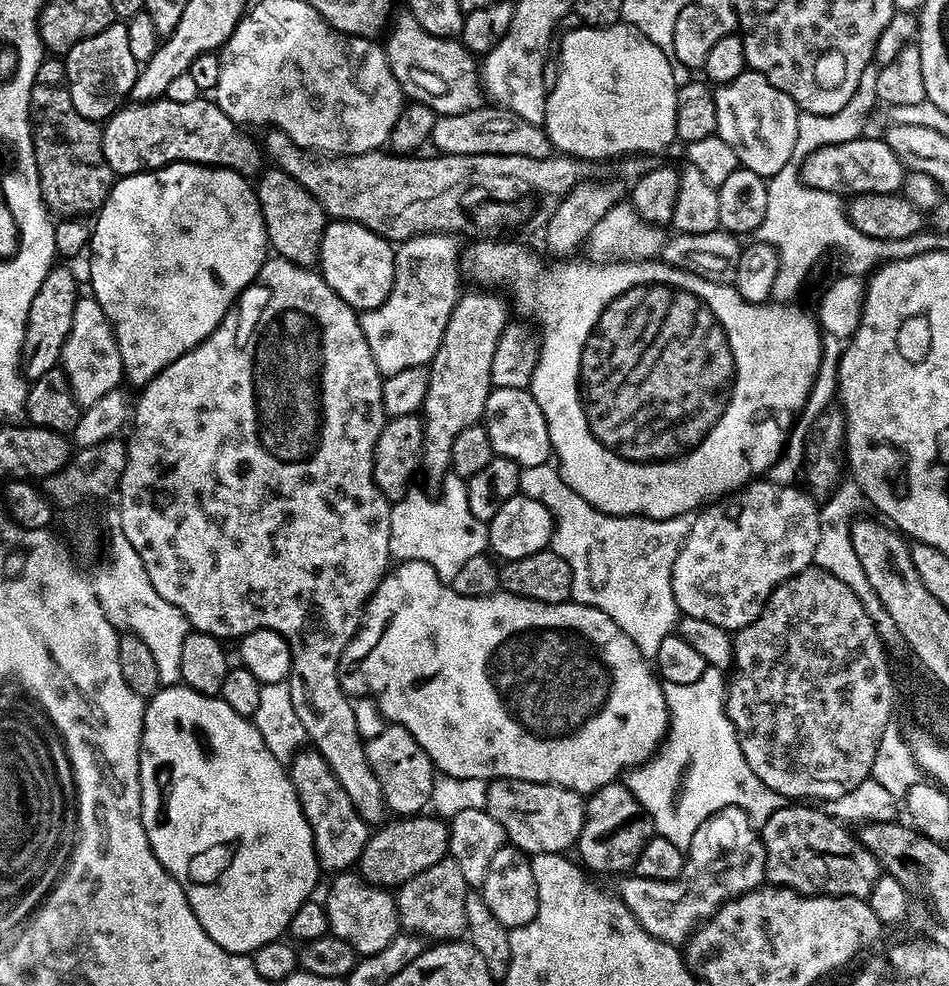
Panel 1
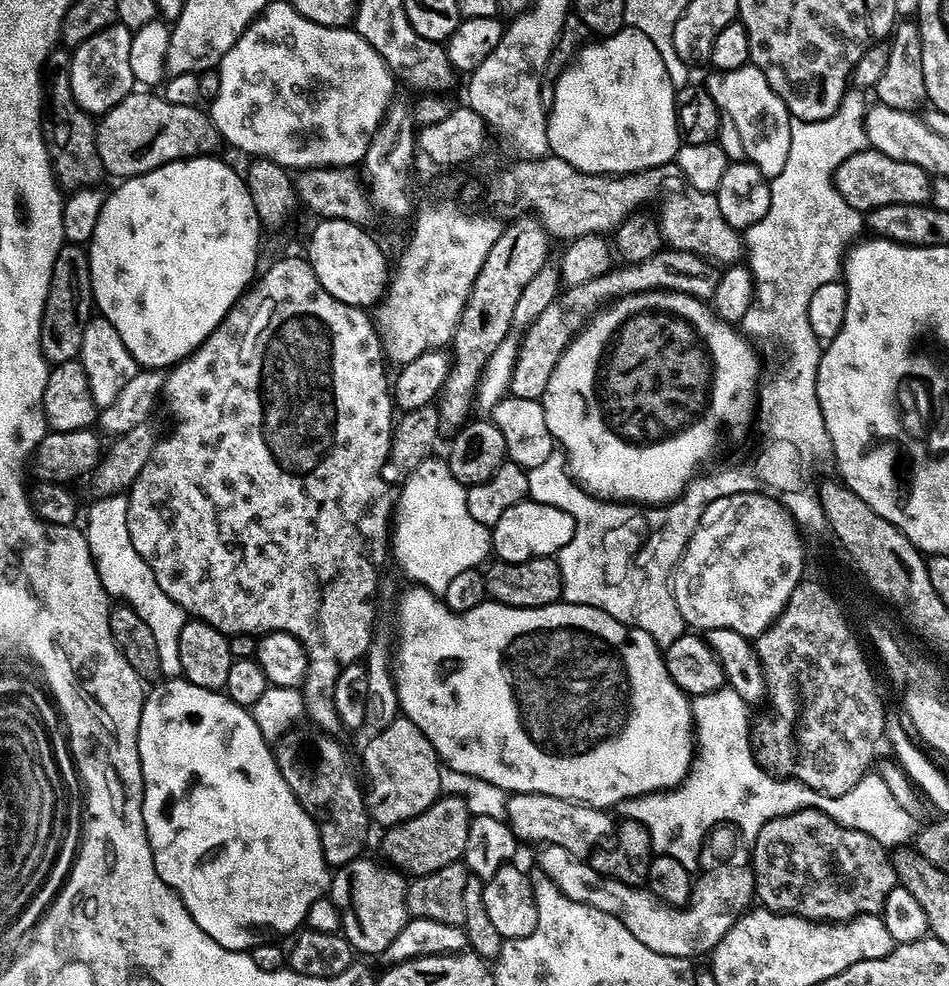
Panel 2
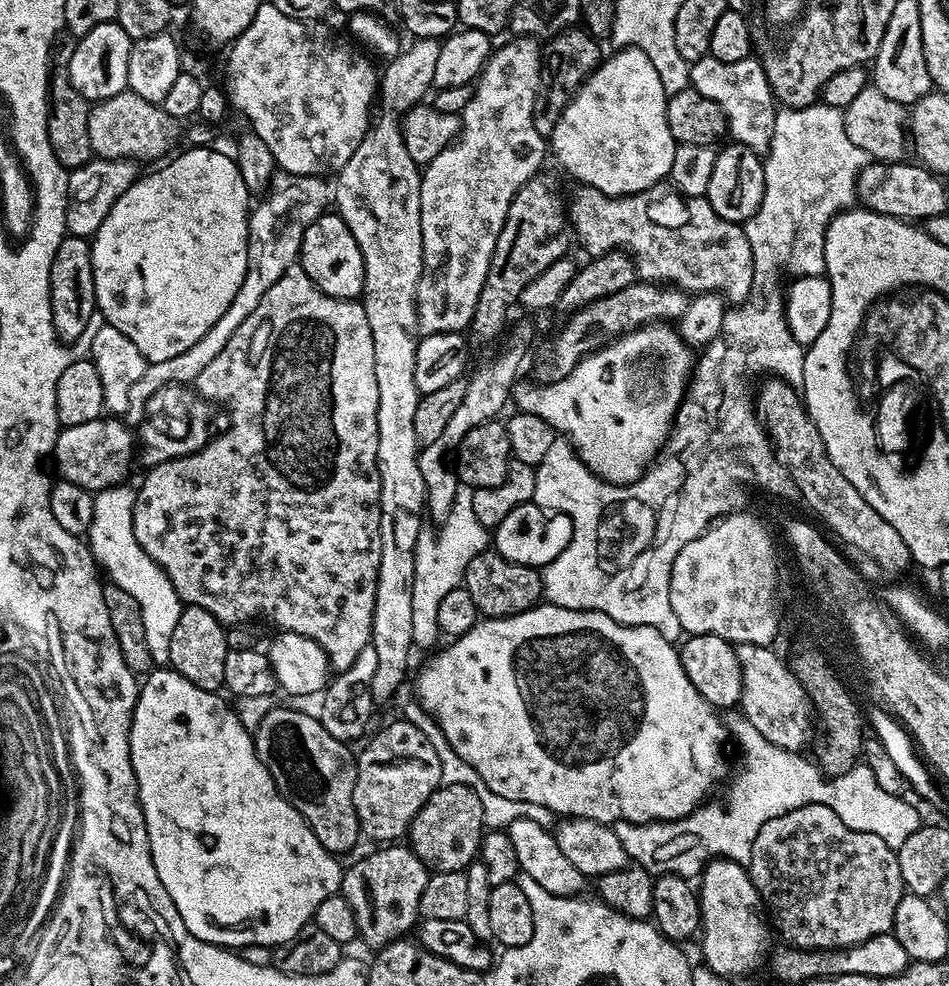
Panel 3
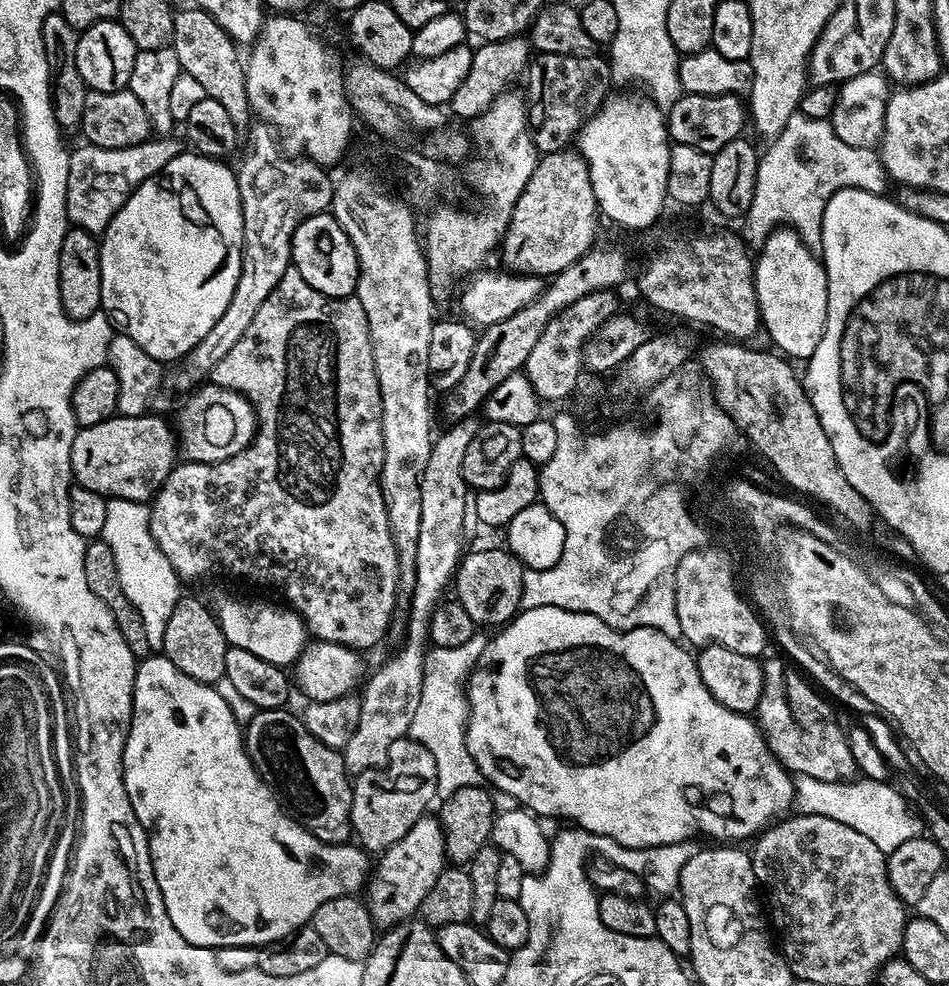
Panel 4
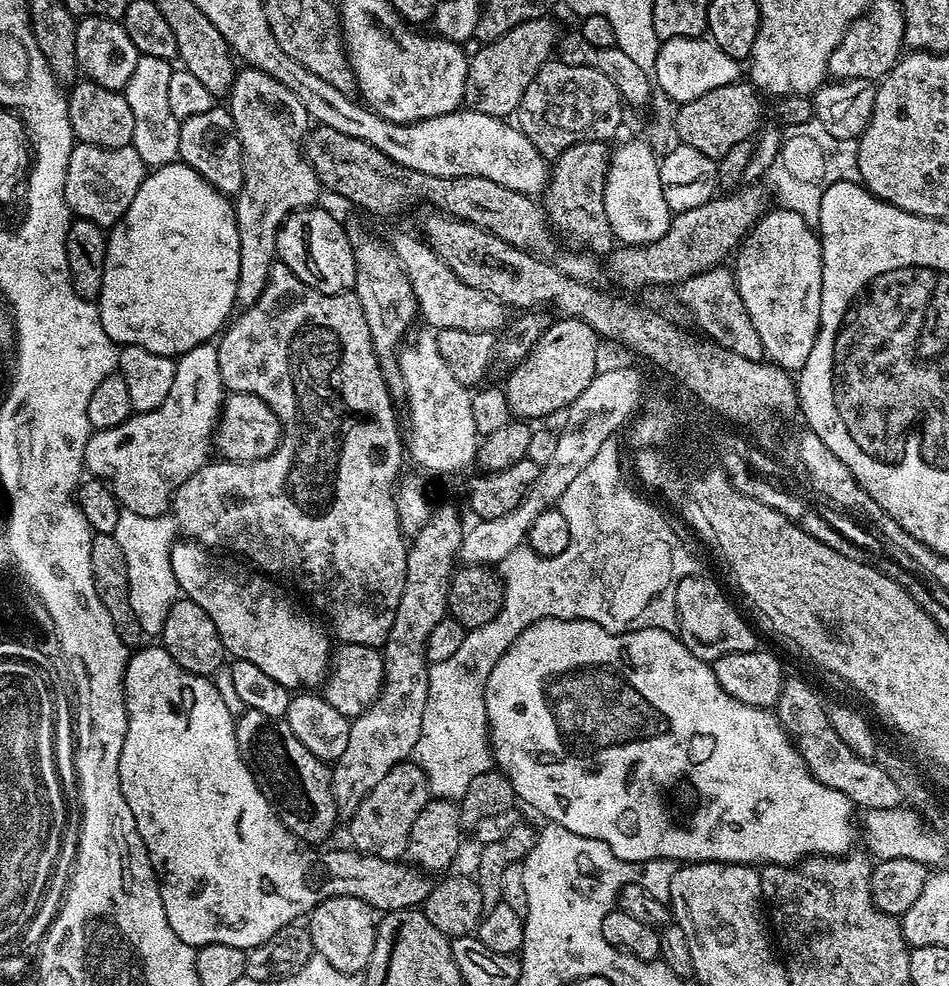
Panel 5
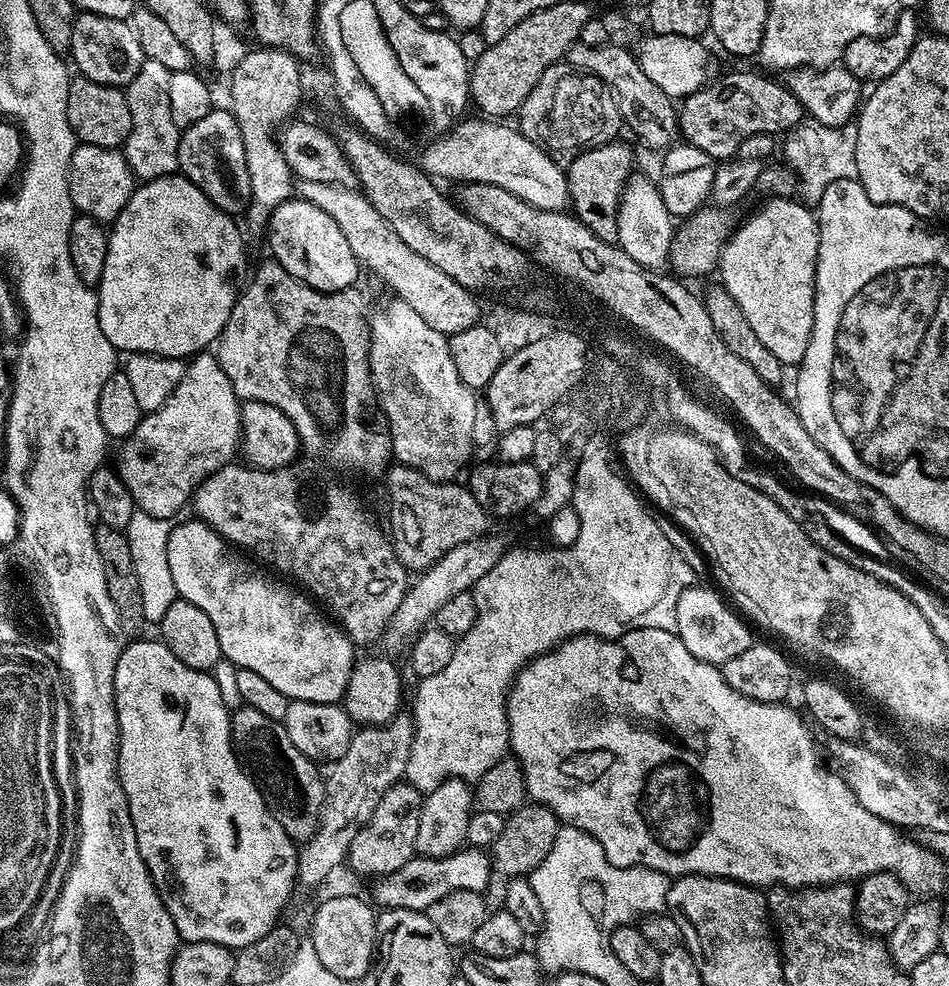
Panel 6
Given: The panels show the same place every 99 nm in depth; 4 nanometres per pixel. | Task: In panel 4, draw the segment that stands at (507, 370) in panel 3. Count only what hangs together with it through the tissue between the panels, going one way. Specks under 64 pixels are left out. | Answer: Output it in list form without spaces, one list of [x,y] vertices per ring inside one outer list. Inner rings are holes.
[[[456,422],[449,432],[435,437],[426,470],[422,470],[422,522],[418,529],[418,562],[416,563],[416,585],[406,609],[406,635],[400,649],[373,674],[363,681],[364,693],[359,693],[361,713],[358,726],[342,749],[344,765],[349,773],[359,774],[378,768],[388,757],[390,746],[408,736],[418,698],[422,694],[424,653],[428,638],[428,620],[437,604],[445,599],[453,583],[456,567],[465,551],[463,519],[466,513],[466,496],[470,489],[462,476],[462,458],[466,446],[474,438],[477,429],[468,422]]]

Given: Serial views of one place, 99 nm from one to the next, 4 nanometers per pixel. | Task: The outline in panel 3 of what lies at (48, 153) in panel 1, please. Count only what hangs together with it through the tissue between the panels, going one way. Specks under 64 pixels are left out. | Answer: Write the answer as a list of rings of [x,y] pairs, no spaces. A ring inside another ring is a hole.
[[[67,31],[59,32],[52,39],[50,53],[50,76],[48,85],[48,133],[50,134],[50,146],[62,162],[62,166],[69,170],[80,168],[86,162],[94,159],[94,153],[90,146],[90,122],[88,121],[88,109],[90,102],[68,80],[70,78],[70,58],[74,58],[77,37]]]

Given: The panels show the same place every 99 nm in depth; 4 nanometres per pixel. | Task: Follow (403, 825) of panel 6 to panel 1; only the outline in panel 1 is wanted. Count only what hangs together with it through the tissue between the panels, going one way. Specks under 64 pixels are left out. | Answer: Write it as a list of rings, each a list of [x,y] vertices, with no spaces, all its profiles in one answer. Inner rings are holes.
[[[388,724],[382,730],[382,734],[378,734],[378,738],[365,743],[364,749],[366,758],[378,778],[378,786],[382,786],[389,813],[403,818],[423,813],[429,807],[434,779],[432,760],[426,754],[426,750],[418,746],[410,730],[397,724]]]

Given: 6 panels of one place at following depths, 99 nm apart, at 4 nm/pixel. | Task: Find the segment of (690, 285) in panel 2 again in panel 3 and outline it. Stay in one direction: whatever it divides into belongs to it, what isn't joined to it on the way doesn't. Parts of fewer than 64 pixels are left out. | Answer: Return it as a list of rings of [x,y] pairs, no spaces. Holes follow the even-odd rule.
[[[637,282],[610,294],[601,300],[595,300],[584,308],[571,313],[564,324],[564,329],[556,336],[556,349],[552,352],[552,368],[556,374],[566,374],[578,361],[597,346],[613,338],[639,328],[641,324],[657,322],[676,322],[686,310],[690,296],[675,286],[665,286],[655,282]]]

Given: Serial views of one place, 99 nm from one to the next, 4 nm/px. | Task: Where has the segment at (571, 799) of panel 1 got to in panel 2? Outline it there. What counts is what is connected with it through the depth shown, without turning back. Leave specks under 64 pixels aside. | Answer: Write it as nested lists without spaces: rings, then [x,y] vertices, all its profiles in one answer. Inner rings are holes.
[[[514,792],[508,796],[508,815],[506,822],[512,827],[517,841],[529,840],[535,846],[553,844],[562,846],[577,858],[591,857],[601,847],[604,839],[614,832],[614,820],[602,808],[592,808],[588,804],[575,804],[572,800],[563,800],[560,796],[546,794],[522,794]]]

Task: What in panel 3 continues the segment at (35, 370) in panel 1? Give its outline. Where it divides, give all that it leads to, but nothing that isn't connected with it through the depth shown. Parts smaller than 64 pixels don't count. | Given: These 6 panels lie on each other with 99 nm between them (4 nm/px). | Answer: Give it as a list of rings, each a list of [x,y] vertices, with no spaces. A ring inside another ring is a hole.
[[[65,235],[64,241],[54,254],[54,262],[50,266],[50,310],[56,338],[65,342],[73,342],[84,331],[89,331],[88,323],[92,315],[97,315],[96,295],[94,294],[94,274],[92,273],[92,249],[89,241],[82,236]]]

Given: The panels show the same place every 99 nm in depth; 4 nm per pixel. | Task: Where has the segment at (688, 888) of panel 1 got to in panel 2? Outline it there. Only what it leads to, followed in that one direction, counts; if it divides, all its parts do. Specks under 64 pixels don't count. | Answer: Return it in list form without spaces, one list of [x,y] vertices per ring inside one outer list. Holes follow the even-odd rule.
[[[735,835],[711,837],[707,845],[707,855],[716,860],[728,859],[725,864],[712,864],[699,873],[692,885],[692,897],[686,906],[673,906],[657,898],[647,887],[633,886],[618,882],[614,878],[602,875],[594,870],[587,859],[572,856],[562,846],[545,844],[536,856],[539,871],[544,872],[574,902],[582,902],[586,906],[594,906],[594,910],[602,910],[614,918],[618,918],[642,942],[642,946],[650,946],[654,954],[666,954],[674,958],[692,960],[696,956],[707,957],[718,946],[718,942],[730,930],[733,918],[741,915],[745,907],[744,900],[752,900],[756,883],[751,863],[736,856]]]

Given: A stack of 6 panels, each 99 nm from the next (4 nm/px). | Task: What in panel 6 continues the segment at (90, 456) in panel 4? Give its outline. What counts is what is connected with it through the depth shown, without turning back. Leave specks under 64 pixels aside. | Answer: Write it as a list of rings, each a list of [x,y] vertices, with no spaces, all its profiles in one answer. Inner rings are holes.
[[[197,354],[187,361],[187,368],[184,373],[184,380],[178,382],[178,386],[174,390],[174,394],[170,394],[167,404],[160,407],[159,412],[150,412],[140,421],[140,425],[134,430],[134,434],[127,436],[119,445],[120,453],[116,456],[116,464],[114,470],[122,478],[122,482],[126,486],[126,490],[130,490],[130,494],[134,498],[137,509],[142,510],[151,516],[162,516],[165,518],[175,517],[176,508],[180,508],[184,504],[184,500],[191,501],[193,499],[196,488],[210,474],[214,474],[217,468],[227,468],[233,463],[231,458],[232,451],[241,447],[240,439],[240,405],[241,401],[234,395],[230,386],[230,378],[226,378],[226,374],[222,370],[222,366],[217,361],[215,355]]]

